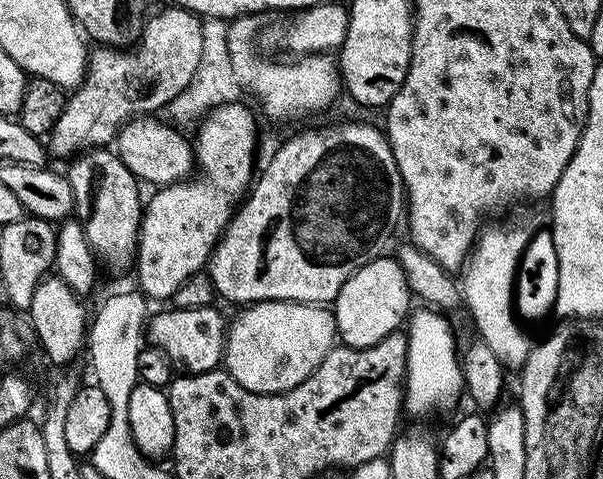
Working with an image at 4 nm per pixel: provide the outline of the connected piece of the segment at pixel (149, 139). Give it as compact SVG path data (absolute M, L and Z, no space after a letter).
M145 115L140 119L130 119L121 126L117 134L115 150L128 172L137 176L138 182L150 181L153 187L173 185L176 181L184 181L194 172L195 149L189 141L172 124L164 120L156 121L153 115Z

